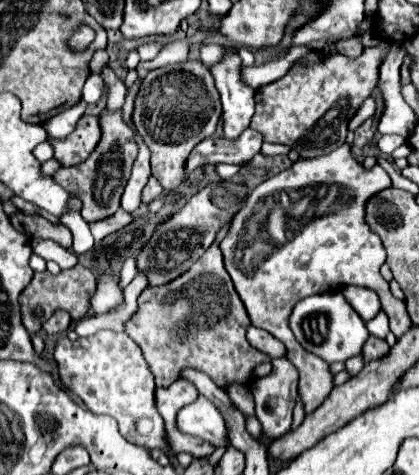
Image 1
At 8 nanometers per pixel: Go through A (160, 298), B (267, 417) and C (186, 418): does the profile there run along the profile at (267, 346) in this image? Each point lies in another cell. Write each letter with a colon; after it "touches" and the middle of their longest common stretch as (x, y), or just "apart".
A: touches (258, 350)
B: touches (278, 357)
C: apart

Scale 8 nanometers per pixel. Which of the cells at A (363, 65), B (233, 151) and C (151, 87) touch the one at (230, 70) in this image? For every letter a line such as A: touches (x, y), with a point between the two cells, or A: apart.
A: touches (254, 108)
B: touches (236, 137)
C: touches (217, 91)

